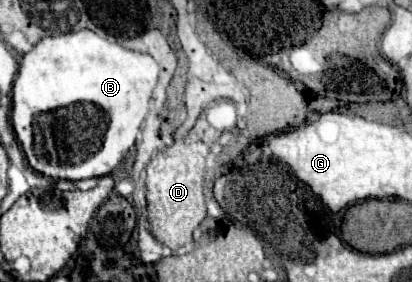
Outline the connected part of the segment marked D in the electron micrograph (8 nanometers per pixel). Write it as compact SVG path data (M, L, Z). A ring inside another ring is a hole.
M200 119L200 123L188 133L188 137L176 141L172 147L166 147L146 167L146 201L148 201L150 233L154 235L156 241L160 241L162 245L170 247L172 251L192 243L194 229L206 217L206 203L204 203L204 193L202 193L202 187L204 187L204 161L206 161L206 155L210 151L210 145L214 143L216 137L220 137L220 133L216 129L212 129L210 125L202 123L202 121L204 119Z

